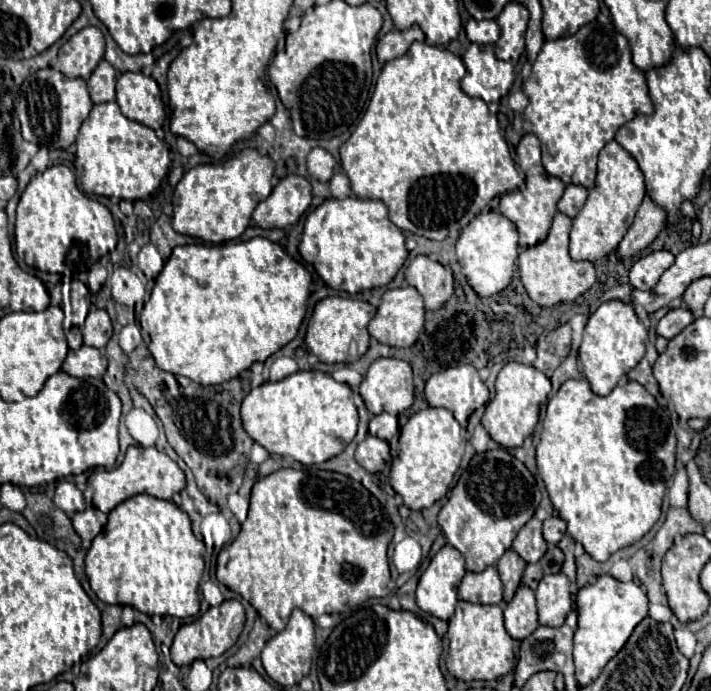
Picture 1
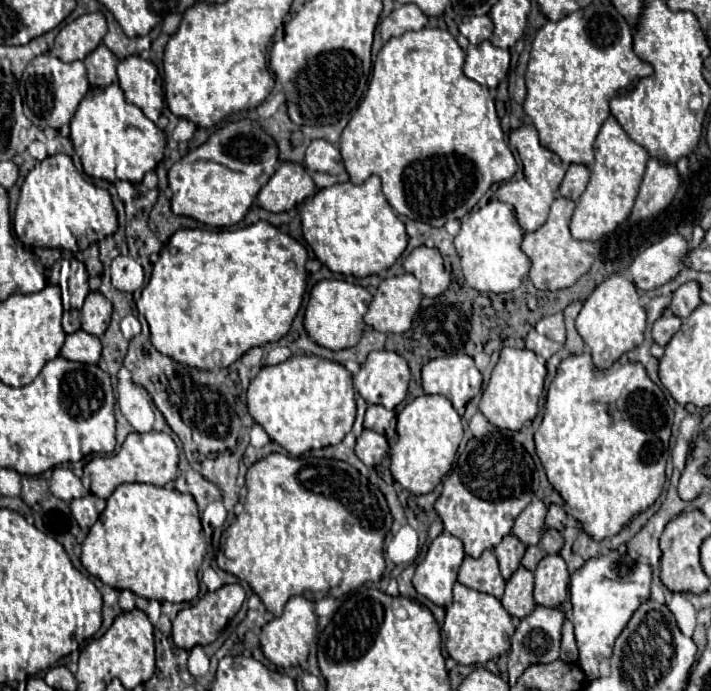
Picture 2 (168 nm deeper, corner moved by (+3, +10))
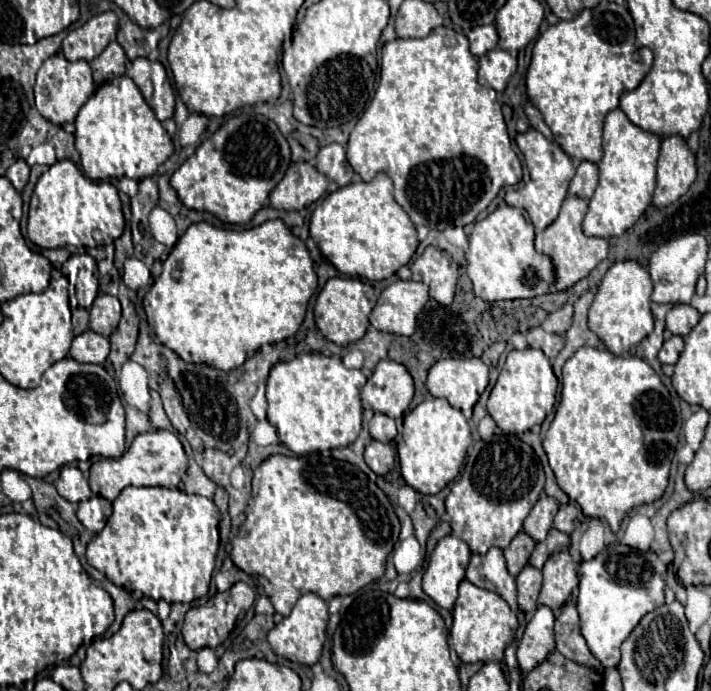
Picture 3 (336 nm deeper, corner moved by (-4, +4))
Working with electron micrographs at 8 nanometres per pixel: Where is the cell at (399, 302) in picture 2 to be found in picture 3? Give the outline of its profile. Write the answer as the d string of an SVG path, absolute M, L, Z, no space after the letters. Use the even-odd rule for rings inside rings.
M396 280L382 290L370 312L370 324L380 332L410 336L428 298L428 286L424 282Z

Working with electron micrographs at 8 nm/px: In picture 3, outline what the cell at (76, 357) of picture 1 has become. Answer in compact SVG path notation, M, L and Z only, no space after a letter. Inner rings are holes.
M86 330L84 334L76 336L70 346L70 356L74 360L90 364L104 364L108 352L110 352L110 342L92 330Z

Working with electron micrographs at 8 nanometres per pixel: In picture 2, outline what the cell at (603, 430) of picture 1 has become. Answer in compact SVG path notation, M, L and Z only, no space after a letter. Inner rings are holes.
M583 352L579 356L569 356L569 358L565 358L559 364L557 376L555 376L555 380L551 382L551 386L547 390L545 416L543 416L541 426L535 432L535 446L537 446L537 456L539 456L539 460L541 460L541 464L543 464L545 472L547 472L549 482L561 494L561 498L565 500L565 504L569 504L571 516L577 522L581 522L583 532L587 536L591 536L593 540L603 540L603 538L619 534L631 522L633 516L637 516L639 512L645 512L659 498L659 494L663 490L663 484L665 484L665 464L667 464L667 458L669 458L671 424L673 424L673 410L669 410L665 394L663 394L663 390L655 382L649 380L649 376L647 376L647 372L645 372L645 368L641 364L635 364L635 362L615 362L607 370L597 370L593 366L591 356L587 352Z

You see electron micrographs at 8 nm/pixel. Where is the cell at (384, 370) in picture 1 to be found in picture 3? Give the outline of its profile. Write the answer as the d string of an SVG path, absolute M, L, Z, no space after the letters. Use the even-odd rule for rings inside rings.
M382 360L374 374L362 388L362 400L366 400L374 410L390 416L402 418L414 396L414 382L408 370L392 360Z

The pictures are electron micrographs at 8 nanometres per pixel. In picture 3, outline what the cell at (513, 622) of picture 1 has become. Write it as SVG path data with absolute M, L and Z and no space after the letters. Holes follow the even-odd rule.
M524 566L516 576L518 584L518 604L526 614L532 614L538 608L538 594L542 586L542 572L534 566Z

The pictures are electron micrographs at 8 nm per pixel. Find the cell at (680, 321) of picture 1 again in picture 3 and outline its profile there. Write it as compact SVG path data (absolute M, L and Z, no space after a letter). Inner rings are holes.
M670 336L670 338L664 342L664 346L662 346L660 354L658 354L658 360L660 360L662 364L676 364L682 348L684 348L684 340L682 340L680 336Z

